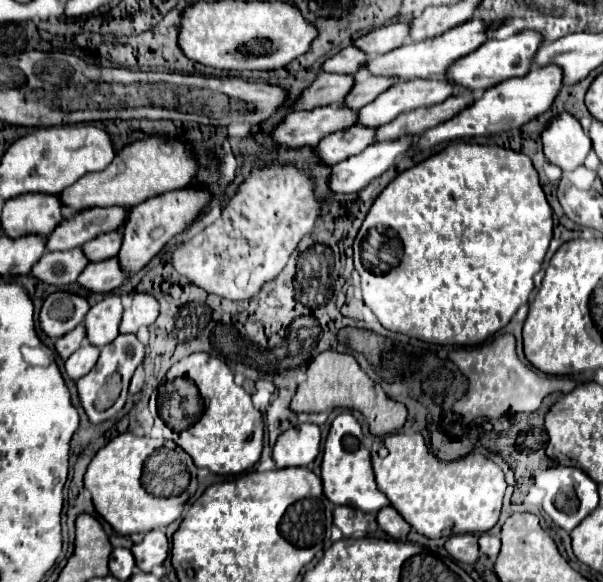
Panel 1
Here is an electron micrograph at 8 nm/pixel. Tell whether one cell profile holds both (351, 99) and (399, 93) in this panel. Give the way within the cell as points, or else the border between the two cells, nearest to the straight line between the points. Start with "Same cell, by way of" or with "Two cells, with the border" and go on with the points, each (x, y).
Two cells, with the border (357, 111), (360, 110), (360, 108), (366, 106), (366, 104), (372, 103), (382, 92), (385, 92), (388, 88), (391, 88), (397, 82), (397, 79)

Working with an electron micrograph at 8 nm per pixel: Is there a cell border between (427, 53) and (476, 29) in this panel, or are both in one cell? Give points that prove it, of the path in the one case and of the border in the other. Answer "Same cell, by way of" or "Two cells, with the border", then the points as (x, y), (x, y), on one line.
Same cell, by way of (463, 33)

